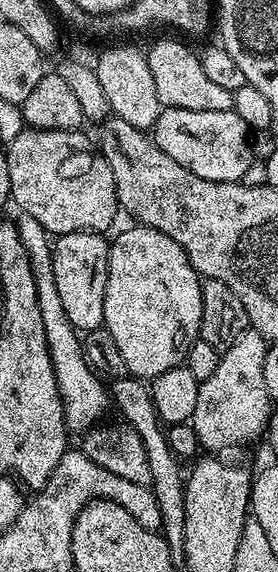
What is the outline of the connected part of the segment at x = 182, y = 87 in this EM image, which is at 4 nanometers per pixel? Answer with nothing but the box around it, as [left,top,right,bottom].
[145,40,234,111]

